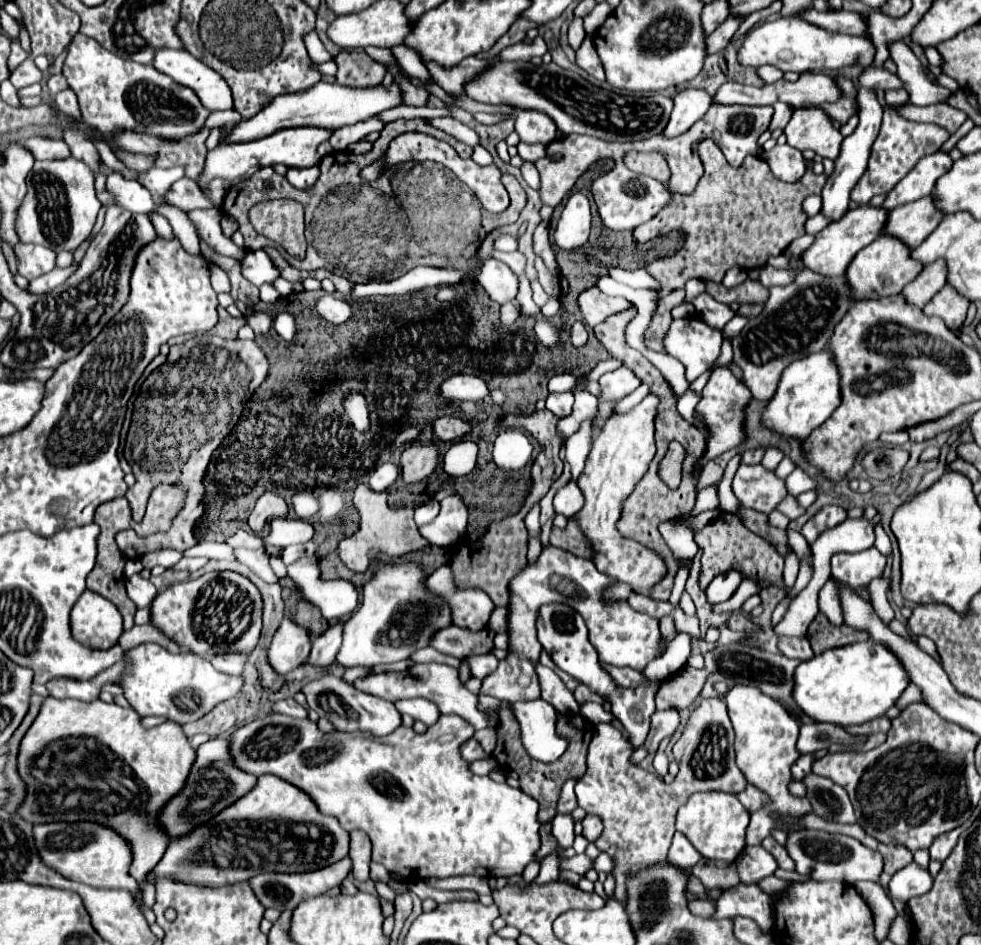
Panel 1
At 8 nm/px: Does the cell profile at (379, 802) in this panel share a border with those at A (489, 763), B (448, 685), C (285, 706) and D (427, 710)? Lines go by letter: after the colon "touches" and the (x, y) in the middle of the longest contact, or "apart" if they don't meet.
A: touches (475, 773)
B: touches (461, 717)
C: touches (288, 715)
D: touches (434, 722)

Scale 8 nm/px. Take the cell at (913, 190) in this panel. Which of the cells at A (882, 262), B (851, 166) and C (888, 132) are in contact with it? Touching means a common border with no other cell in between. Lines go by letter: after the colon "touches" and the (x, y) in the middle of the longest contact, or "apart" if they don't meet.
A: apart
B: apart
C: touches (911, 169)

